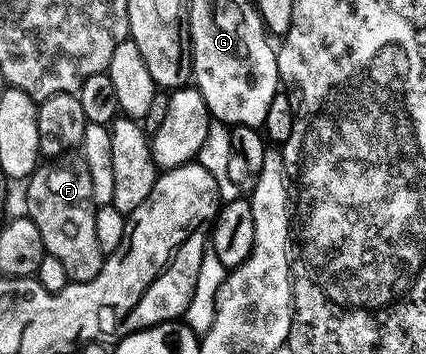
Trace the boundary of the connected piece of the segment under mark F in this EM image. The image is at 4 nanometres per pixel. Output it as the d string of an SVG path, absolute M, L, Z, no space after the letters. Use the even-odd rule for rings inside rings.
M65 156L60 160L38 165L27 179L27 214L35 228L39 228L39 236L43 236L45 253L55 256L55 260L63 264L70 282L86 282L99 276L107 256L99 248L99 240L95 236L97 206L91 192L91 172L87 172L84 160L77 156Z

